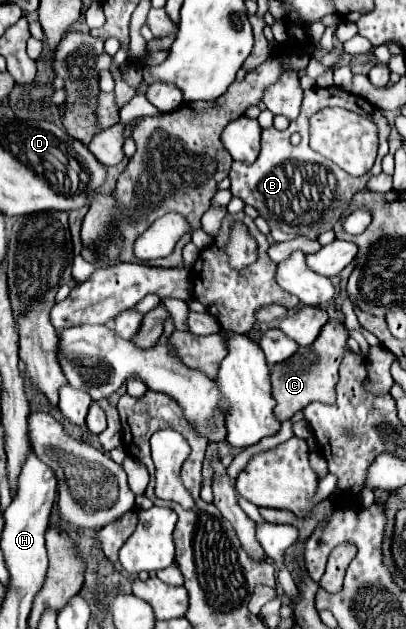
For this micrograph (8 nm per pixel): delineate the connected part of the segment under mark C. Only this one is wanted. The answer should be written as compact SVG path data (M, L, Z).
M327 322L317 336L317 340L307 346L299 348L291 358L275 364L271 368L271 386L273 386L273 398L277 402L275 406L275 418L289 420L295 412L303 410L313 400L333 400L335 384L337 384L337 368L341 362L341 354L345 352L347 344L347 328L341 322Z

